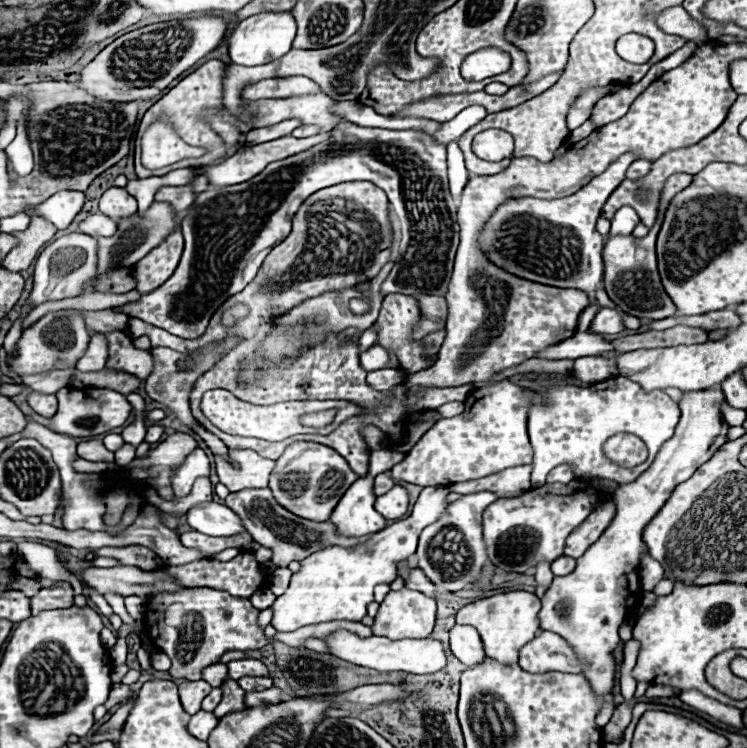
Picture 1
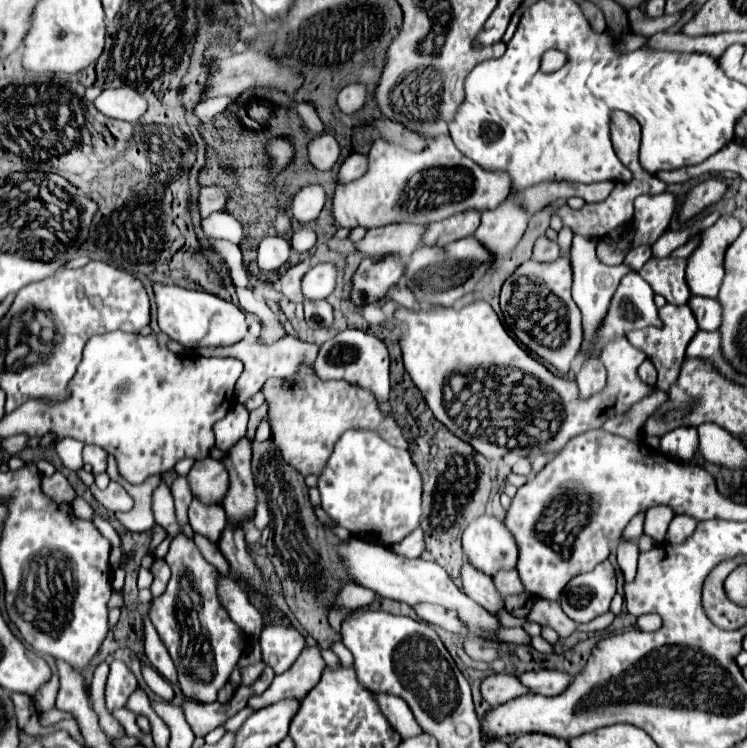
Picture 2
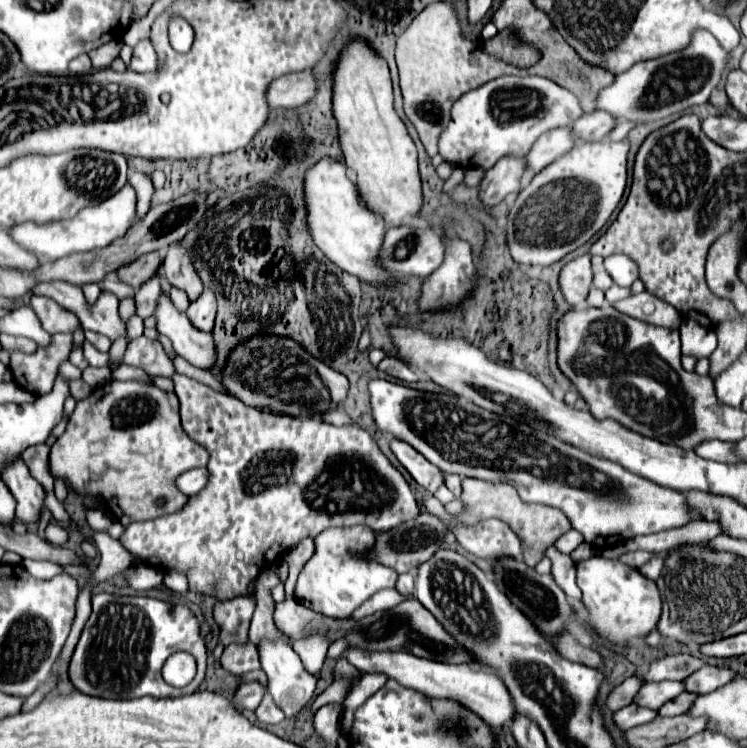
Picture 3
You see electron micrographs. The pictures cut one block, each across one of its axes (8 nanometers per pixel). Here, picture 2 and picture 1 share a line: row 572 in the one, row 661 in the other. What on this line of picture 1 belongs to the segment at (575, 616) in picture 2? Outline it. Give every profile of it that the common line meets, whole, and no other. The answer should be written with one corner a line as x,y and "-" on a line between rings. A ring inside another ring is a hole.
708,388
702,392
682,392
680,398
680,410
682,410
682,418
676,426
674,436
662,444
660,452
656,454
652,466
642,472
642,476
638,476
634,482
628,484
620,484
618,490
612,494
614,502
616,502
616,516
612,520
612,524
606,528
606,532
598,538
598,544
592,544
586,554
582,554
576,562
574,572
566,574
566,576
554,576
550,588
546,590
546,594
542,596
542,610
538,612
538,620
540,620
540,628
542,630
550,630
560,634
578,654
578,658
582,658
584,662
588,662
582,670
582,674
586,676
586,680
590,682
594,694
598,698
604,698
604,706
598,710
596,714
596,724
598,726
606,726
610,722
610,716
614,712
614,656
612,652
616,650
620,638
618,638
618,630
626,620
626,614
630,612
630,608
638,602
640,598
640,560
644,554
648,554
648,548
642,540
642,532
648,526
648,522
658,514
658,510
666,504
666,500
670,498
672,490
688,480
692,476
694,470
698,470
706,460
710,460
714,456
714,452
718,452
720,446
724,446
728,442
728,424
722,416
722,404
724,404
724,392
720,388

